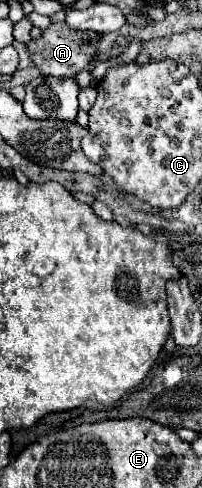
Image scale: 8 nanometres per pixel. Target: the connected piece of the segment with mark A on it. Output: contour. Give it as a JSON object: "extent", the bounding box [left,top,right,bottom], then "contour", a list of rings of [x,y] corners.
{"extent":[27,22,101,78],"contour":[[[55,22],[51,24],[39,40],[27,42],[27,54],[31,62],[45,74],[45,76],[57,76],[57,78],[69,78],[77,76],[81,70],[91,68],[91,64],[97,58],[97,44],[101,36],[97,32],[89,30],[73,30],[67,26],[67,22]]]}

